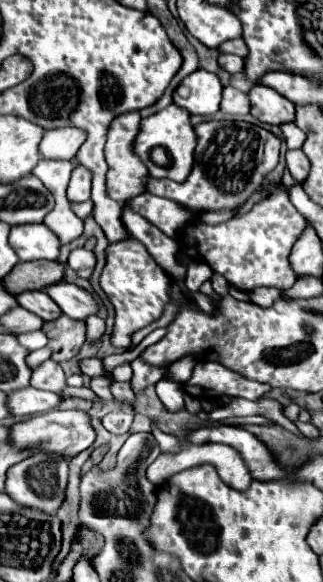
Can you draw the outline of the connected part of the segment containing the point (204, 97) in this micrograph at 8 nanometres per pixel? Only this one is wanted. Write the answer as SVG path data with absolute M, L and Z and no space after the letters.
M198 69L182 81L182 87L174 93L174 103L192 115L214 115L220 109L222 89L224 85L216 73Z

